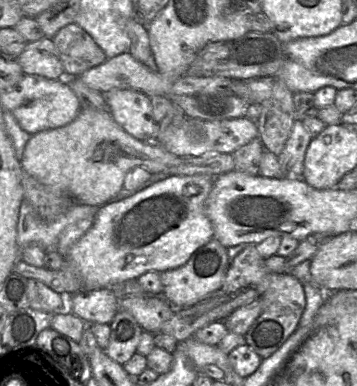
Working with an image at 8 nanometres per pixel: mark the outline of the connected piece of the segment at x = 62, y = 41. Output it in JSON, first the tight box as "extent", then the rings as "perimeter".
{"extent":[52,23,107,78],"perimeter":[[[75,23],[60,29],[52,41],[63,65],[65,78],[79,77],[107,60],[90,35]]]}

